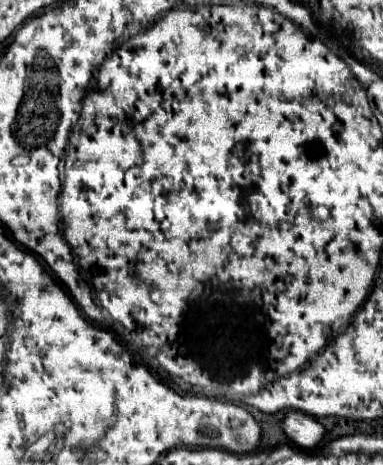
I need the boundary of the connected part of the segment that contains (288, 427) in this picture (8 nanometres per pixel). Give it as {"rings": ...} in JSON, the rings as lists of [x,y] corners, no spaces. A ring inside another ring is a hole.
{"rings":[[[288,411],[282,421],[284,433],[302,447],[316,447],[324,435],[324,427],[306,413]]]}

